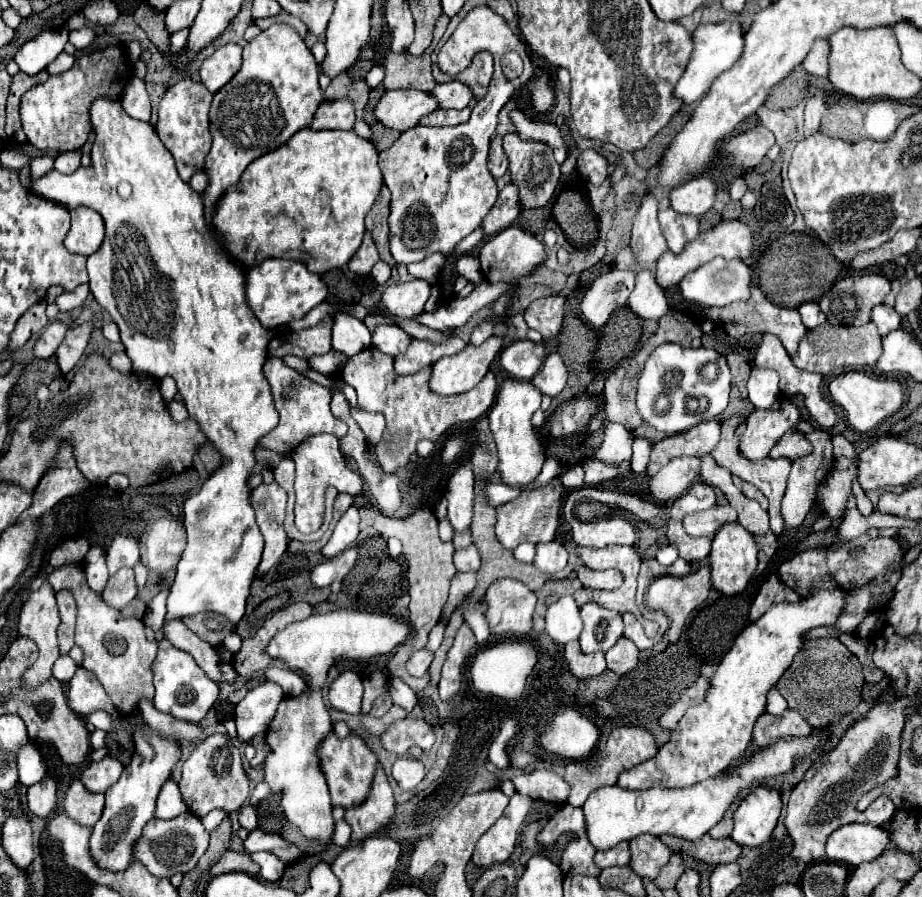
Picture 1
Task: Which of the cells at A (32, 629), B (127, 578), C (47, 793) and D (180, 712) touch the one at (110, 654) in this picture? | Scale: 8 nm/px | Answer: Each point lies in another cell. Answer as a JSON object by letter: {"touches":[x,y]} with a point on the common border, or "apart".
{"A":{"touches":[51,586]},"B":{"touches":[108,604]},"C":"apart","D":{"touches":[151,670]}}

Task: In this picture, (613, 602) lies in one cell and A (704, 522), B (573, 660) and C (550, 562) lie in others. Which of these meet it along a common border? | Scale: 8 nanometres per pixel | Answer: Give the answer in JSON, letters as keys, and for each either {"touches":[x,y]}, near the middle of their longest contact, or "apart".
{"A":"apart","B":"apart","C":"apart"}

